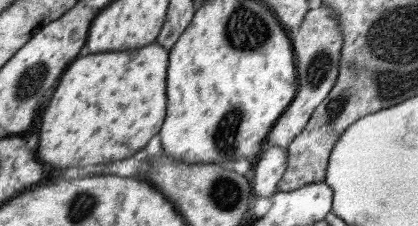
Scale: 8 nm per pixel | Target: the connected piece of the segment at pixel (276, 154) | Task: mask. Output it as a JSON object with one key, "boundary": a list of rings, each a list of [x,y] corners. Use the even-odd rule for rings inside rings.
{"boundary":[[[264,147],[259,159],[253,162],[253,179],[251,187],[255,199],[269,197],[276,191],[277,182],[281,180],[287,168],[288,147]]]}

